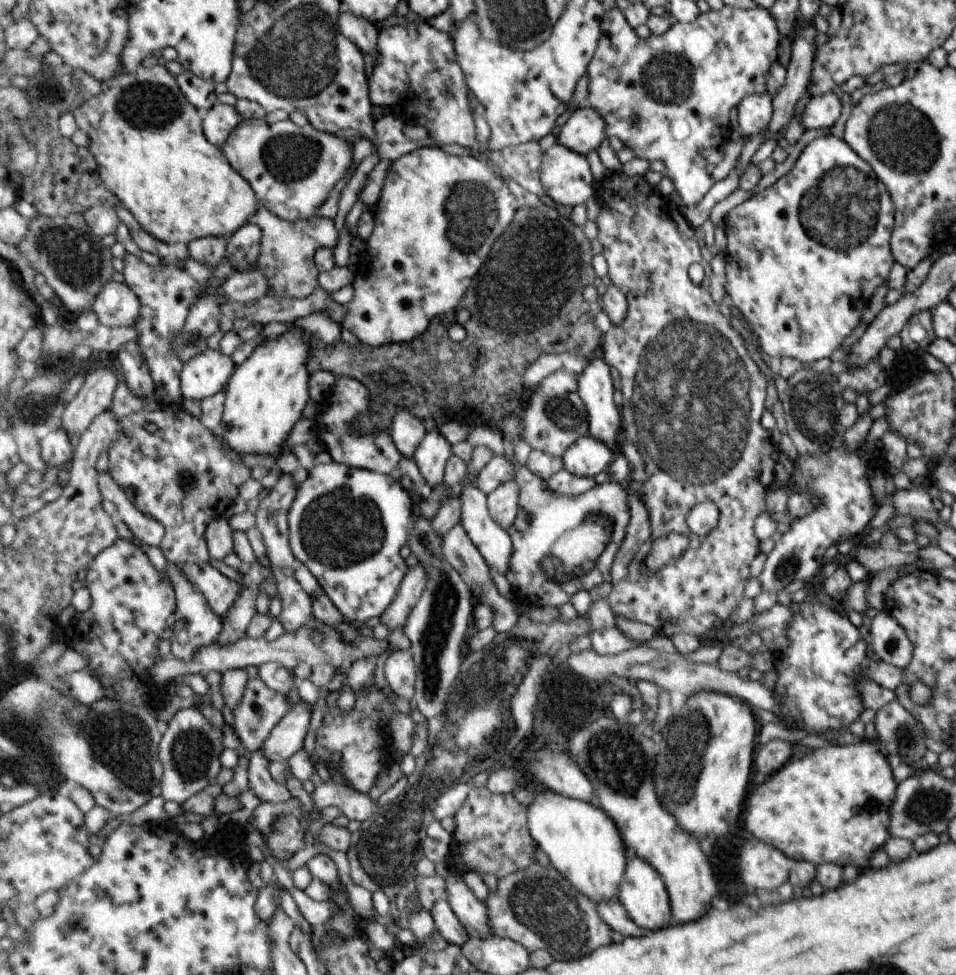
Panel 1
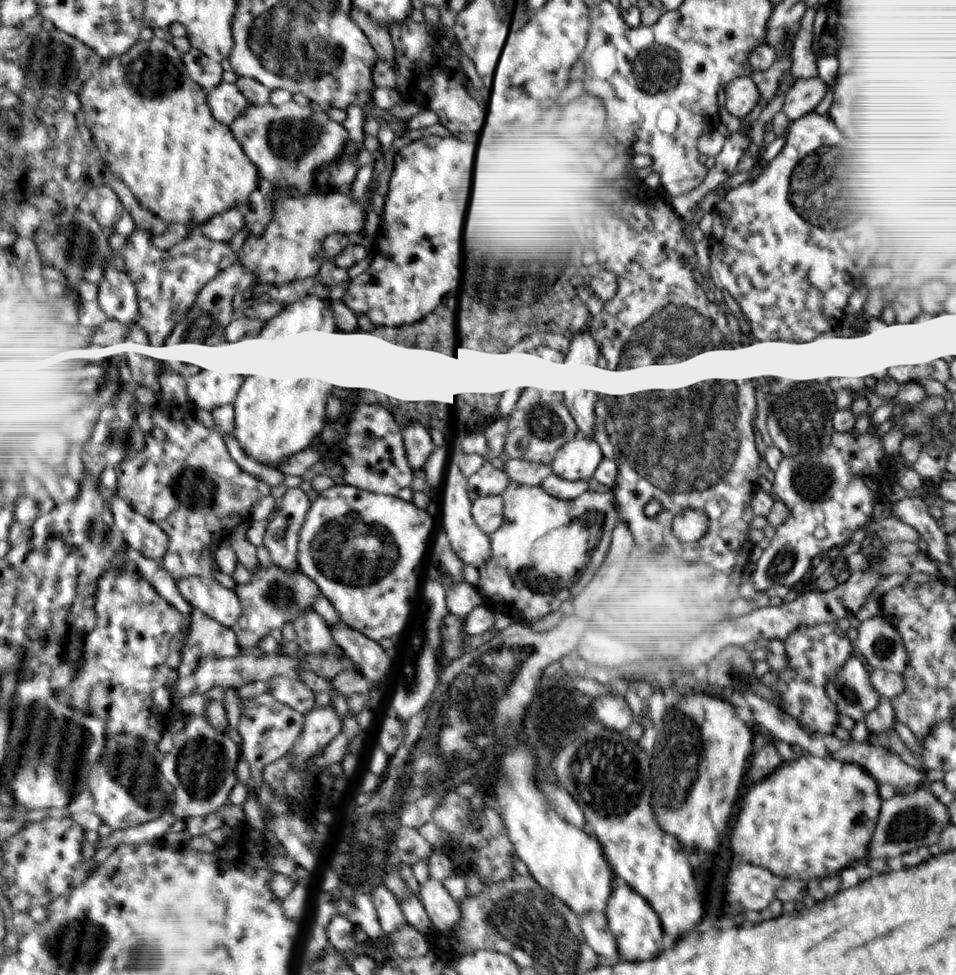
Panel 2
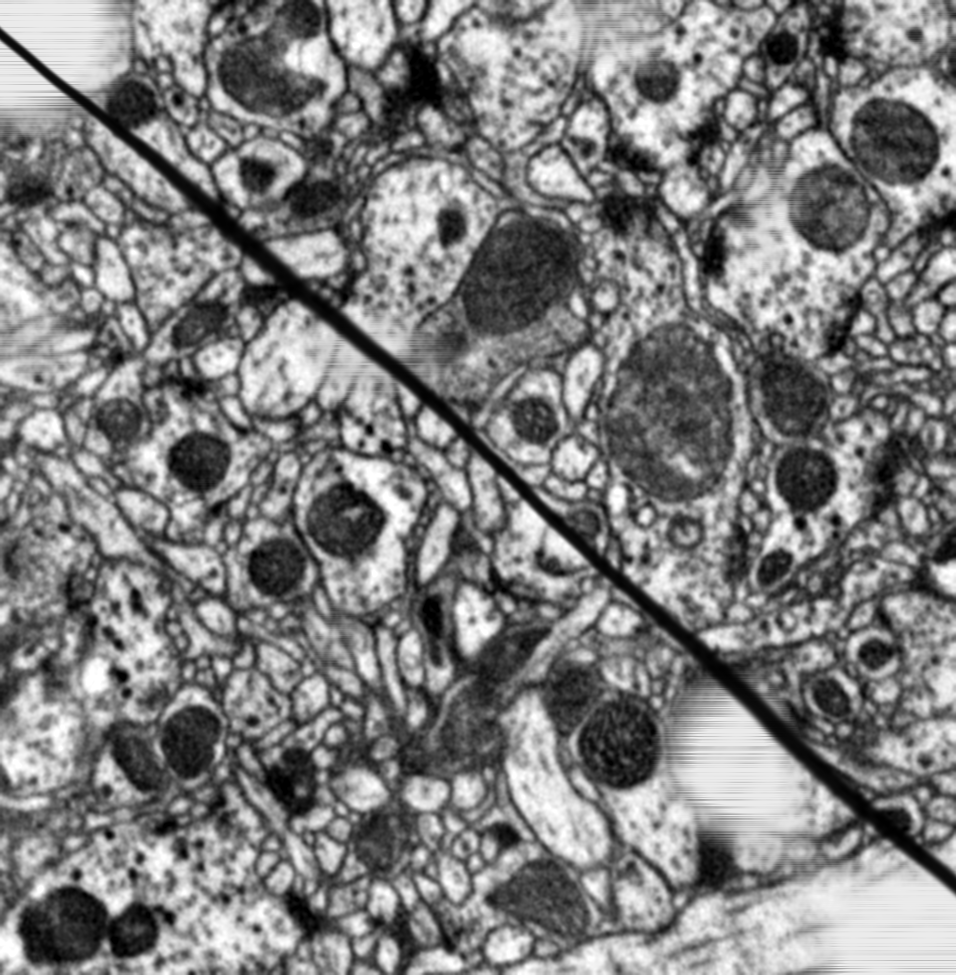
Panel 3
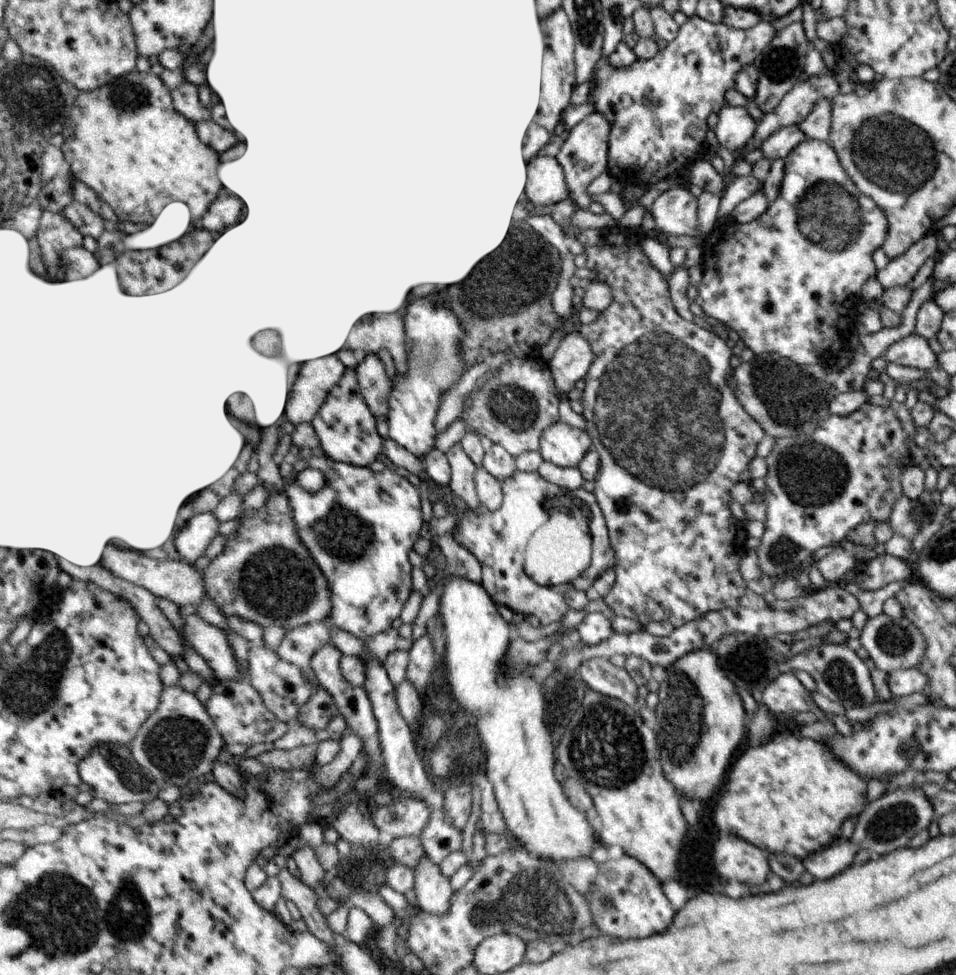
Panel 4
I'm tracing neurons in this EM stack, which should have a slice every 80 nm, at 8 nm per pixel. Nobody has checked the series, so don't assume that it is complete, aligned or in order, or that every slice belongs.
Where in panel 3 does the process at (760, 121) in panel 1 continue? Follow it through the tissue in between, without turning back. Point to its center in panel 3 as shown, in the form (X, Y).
(739, 108)

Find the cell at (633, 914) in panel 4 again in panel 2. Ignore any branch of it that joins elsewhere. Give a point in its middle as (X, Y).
(639, 934)

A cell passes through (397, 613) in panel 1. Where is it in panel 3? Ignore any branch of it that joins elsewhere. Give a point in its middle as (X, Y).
(436, 550)

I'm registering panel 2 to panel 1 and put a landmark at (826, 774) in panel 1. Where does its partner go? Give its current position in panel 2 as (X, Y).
(820, 790)

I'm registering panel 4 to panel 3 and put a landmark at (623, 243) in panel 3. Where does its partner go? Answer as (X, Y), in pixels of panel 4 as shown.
(615, 255)

